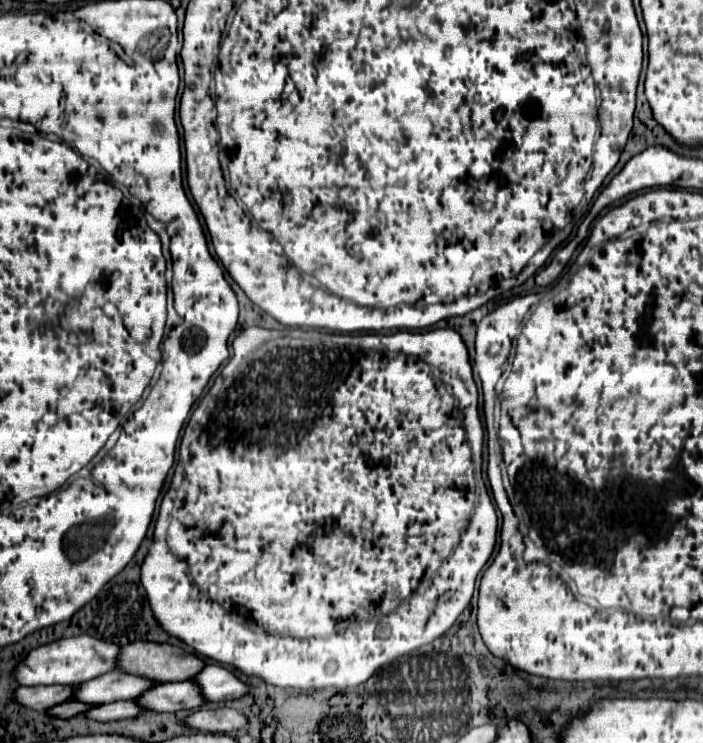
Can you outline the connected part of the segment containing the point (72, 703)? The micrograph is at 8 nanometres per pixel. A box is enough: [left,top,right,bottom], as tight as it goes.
[49,700,95,718]

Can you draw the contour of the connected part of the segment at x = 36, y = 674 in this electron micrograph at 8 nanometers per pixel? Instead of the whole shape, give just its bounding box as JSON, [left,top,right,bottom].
[15,634,121,686]

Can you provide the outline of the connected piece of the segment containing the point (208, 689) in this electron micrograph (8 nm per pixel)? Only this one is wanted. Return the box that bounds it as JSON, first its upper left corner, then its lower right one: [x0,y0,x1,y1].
[193,666,251,702]

